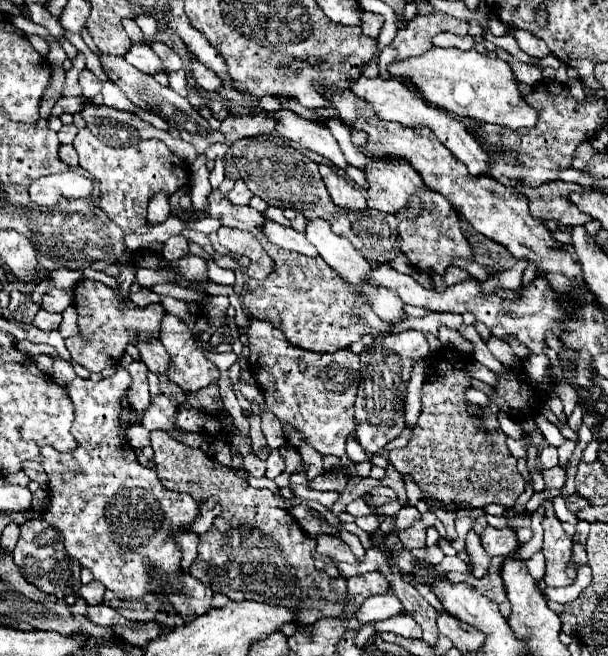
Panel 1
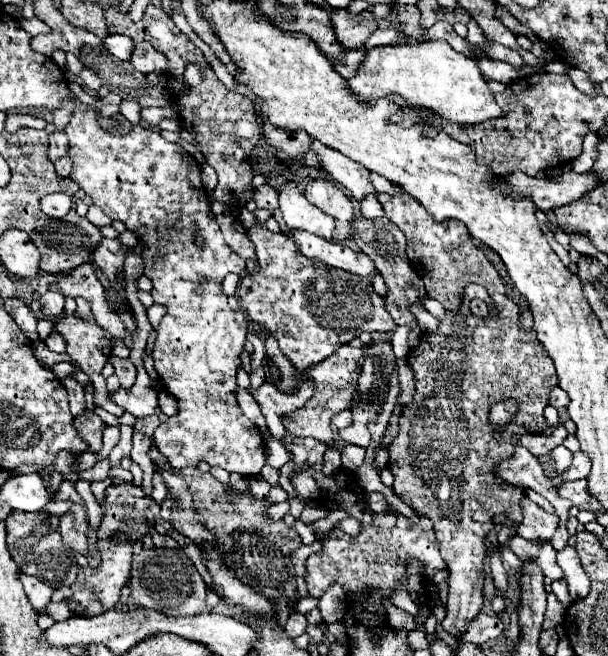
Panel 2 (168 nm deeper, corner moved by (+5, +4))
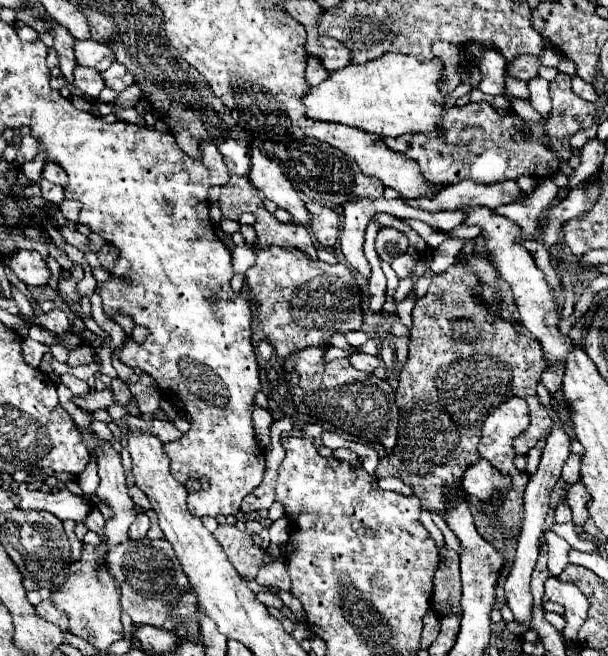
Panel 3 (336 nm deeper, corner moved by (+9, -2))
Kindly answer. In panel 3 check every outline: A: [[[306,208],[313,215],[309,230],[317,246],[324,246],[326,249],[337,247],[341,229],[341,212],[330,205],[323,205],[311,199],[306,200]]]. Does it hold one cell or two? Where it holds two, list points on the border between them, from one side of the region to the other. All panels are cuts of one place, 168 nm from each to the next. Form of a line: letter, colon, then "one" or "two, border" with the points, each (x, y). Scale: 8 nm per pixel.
A: one

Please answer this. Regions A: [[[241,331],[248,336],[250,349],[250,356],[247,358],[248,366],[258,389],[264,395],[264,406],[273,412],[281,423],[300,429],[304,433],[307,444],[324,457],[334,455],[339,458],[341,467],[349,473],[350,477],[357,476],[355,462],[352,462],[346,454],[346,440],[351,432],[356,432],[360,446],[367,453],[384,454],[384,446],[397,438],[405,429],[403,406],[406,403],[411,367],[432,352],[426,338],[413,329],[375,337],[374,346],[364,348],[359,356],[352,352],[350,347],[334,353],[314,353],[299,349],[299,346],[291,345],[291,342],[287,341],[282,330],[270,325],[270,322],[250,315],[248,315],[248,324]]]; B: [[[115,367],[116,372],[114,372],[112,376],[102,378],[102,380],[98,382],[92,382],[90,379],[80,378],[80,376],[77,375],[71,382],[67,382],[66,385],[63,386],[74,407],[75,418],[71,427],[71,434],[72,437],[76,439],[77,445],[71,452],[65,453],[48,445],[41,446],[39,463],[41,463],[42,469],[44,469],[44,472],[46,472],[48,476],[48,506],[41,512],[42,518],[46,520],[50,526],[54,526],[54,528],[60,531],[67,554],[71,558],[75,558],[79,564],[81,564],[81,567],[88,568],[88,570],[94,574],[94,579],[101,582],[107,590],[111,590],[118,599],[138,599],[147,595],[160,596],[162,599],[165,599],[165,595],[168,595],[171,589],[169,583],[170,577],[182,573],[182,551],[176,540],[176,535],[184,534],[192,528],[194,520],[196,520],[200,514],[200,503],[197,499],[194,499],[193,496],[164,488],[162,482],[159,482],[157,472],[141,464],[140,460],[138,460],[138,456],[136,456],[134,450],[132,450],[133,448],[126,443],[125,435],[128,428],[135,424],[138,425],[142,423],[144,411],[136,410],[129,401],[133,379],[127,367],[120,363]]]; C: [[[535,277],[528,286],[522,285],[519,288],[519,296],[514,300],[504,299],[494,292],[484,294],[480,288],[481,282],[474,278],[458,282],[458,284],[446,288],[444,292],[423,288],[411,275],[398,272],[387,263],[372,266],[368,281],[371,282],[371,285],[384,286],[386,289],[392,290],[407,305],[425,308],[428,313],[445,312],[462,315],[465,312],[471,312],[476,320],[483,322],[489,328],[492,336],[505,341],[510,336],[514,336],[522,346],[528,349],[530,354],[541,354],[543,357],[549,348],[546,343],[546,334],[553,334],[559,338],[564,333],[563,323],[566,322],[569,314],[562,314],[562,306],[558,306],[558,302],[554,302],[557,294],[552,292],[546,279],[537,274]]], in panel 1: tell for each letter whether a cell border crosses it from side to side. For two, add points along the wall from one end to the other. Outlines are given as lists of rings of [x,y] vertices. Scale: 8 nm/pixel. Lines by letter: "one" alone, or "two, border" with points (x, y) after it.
A: two, border (359, 356), (359, 382), (352, 408), (355, 430)
B: one
C: one

